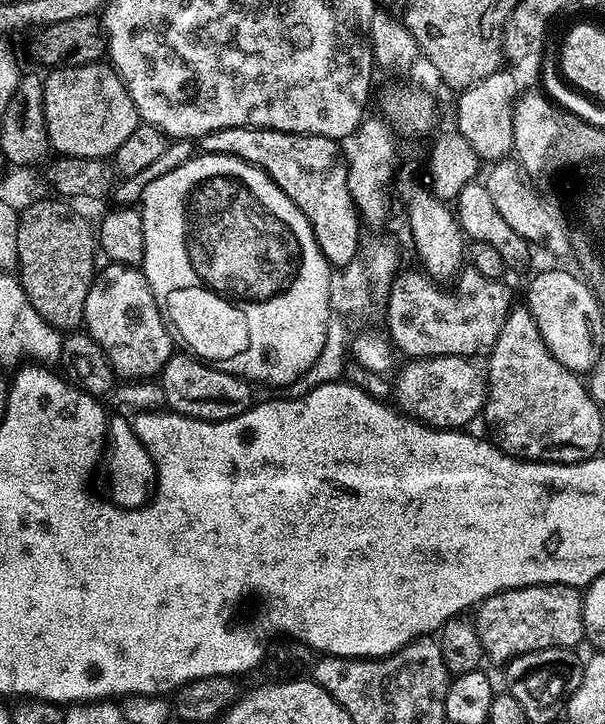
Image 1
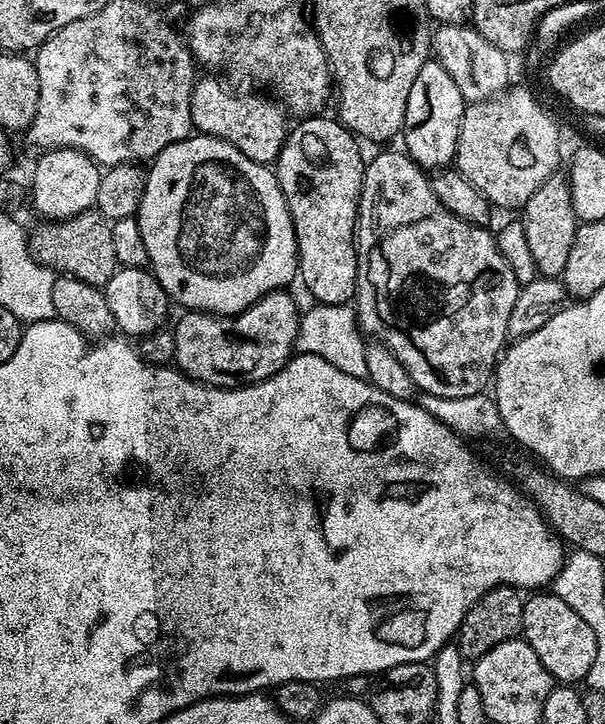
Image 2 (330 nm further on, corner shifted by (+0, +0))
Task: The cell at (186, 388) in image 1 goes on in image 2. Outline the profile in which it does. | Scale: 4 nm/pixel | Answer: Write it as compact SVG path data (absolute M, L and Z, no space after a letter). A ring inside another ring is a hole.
M277 290L274 292L267 292L265 296L257 304L251 304L245 312L239 312L237 316L231 318L221 318L215 314L209 314L207 312L197 312L195 310L185 311L184 317L177 322L176 328L171 329L172 337L174 338L174 346L172 347L172 359L175 367L179 371L183 372L185 376L189 376L190 379L196 381L197 384L203 384L205 386L211 386L213 388L235 388L237 386L243 386L245 384L259 384L261 380L269 380L274 373L278 370L282 370L285 364L292 359L294 355L294 349L296 347L296 331L300 325L301 313L296 312L296 304L287 296L287 291Z

